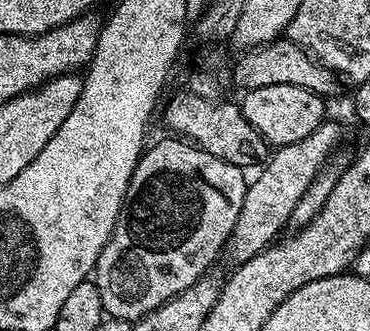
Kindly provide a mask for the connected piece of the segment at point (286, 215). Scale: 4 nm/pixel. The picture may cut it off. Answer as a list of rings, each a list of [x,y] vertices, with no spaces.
[[[325,122],[317,126],[309,138],[301,138],[301,142],[289,142],[289,146],[278,146],[270,153],[269,159],[258,169],[259,177],[248,183],[245,202],[241,202],[241,214],[237,214],[237,226],[233,226],[231,237],[227,240],[225,256],[232,260],[232,265],[249,262],[249,258],[261,254],[261,250],[275,243],[280,233],[287,228],[297,202],[301,202],[301,196],[305,190],[309,190],[309,184],[313,178],[317,178],[342,140],[342,126]]]

